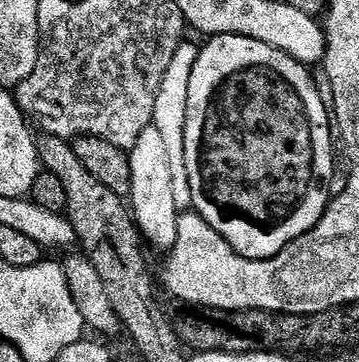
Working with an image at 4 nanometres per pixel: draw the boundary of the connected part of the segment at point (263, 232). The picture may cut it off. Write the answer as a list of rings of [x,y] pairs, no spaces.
[[[218,34],[218,35],[216,35],[216,36],[213,36],[213,37],[210,37],[210,38],[209,38],[209,39],[208,39],[208,41],[206,41],[206,42],[209,42],[209,43],[207,43],[207,44],[206,44],[206,46],[204,46],[204,45],[202,45],[202,46],[201,46],[201,47],[200,47],[200,49],[198,49],[198,51],[197,51],[197,59],[196,59],[196,60],[195,60],[195,68],[194,68],[194,69],[193,69],[193,71],[192,71],[192,72],[191,72],[191,84],[190,84],[190,85],[189,85],[189,87],[188,87],[188,88],[187,88],[187,120],[186,120],[186,121],[185,121],[185,167],[186,167],[186,168],[187,168],[187,180],[188,180],[188,181],[189,181],[189,183],[190,183],[190,184],[191,184],[191,200],[192,200],[192,201],[193,201],[193,204],[192,204],[192,209],[193,209],[193,210],[194,210],[194,211],[195,211],[195,212],[196,212],[196,214],[198,214],[198,215],[199,215],[199,216],[203,216],[203,220],[207,220],[207,224],[211,224],[211,228],[215,228],[215,232],[219,232],[219,236],[223,236],[223,240],[227,240],[227,244],[231,244],[231,248],[232,248],[232,249],[233,249],[233,251],[235,251],[235,253],[237,253],[237,254],[238,254],[238,255],[239,255],[239,257],[241,257],[241,258],[250,258],[250,259],[251,259],[251,260],[263,260],[263,259],[264,259],[264,258],[270,258],[270,257],[271,257],[271,256],[275,256],[275,255],[276,255],[276,254],[278,254],[278,253],[279,253],[279,252],[283,252],[283,248],[287,248],[287,244],[291,244],[291,243],[292,243],[292,242],[294,242],[294,241],[295,241],[295,240],[299,240],[299,236],[303,236],[303,235],[304,235],[304,234],[306,234],[306,233],[307,233],[307,232],[311,232],[311,228],[315,228],[315,224],[316,224],[316,223],[317,223],[317,222],[318,222],[318,220],[320,220],[320,219],[321,219],[321,217],[323,217],[323,215],[325,215],[325,207],[326,207],[326,206],[328,206],[328,205],[329,205],[329,203],[330,203],[330,201],[331,201],[331,194],[328,194],[328,192],[327,192],[327,191],[325,191],[325,189],[327,189],[327,188],[328,188],[328,186],[329,186],[329,177],[331,177],[331,176],[332,176],[332,174],[333,174],[333,146],[334,146],[334,150],[335,150],[335,130],[334,130],[334,127],[333,127],[333,126],[332,126],[332,125],[331,125],[331,114],[330,114],[330,111],[329,111],[329,110],[328,110],[328,109],[326,109],[326,104],[327,104],[327,102],[326,102],[326,99],[325,99],[325,98],[324,98],[324,97],[323,97],[323,94],[322,94],[322,98],[323,98],[323,99],[321,99],[321,94],[320,94],[320,92],[319,92],[319,91],[317,91],[317,86],[316,86],[316,84],[315,84],[315,83],[313,83],[313,78],[312,78],[312,76],[311,76],[311,75],[309,75],[309,74],[312,74],[312,73],[311,73],[311,70],[310,70],[310,67],[308,67],[308,66],[304,66],[304,64],[303,64],[303,63],[302,63],[302,62],[297,62],[297,61],[296,61],[296,60],[294,60],[294,58],[292,58],[292,57],[291,57],[291,56],[287,56],[287,55],[286,55],[286,54],[284,54],[284,53],[283,53],[283,52],[279,52],[279,51],[278,51],[278,50],[276,50],[276,49],[275,49],[275,48],[271,48],[271,47],[270,47],[270,46],[268,46],[268,45],[267,45],[267,44],[263,44],[263,43],[262,43],[262,42],[260,42],[260,41],[259,41],[259,40],[251,40],[251,39],[250,39],[250,38],[248,38],[248,37],[247,37],[247,36],[239,36],[239,35],[238,35],[238,34]]]

